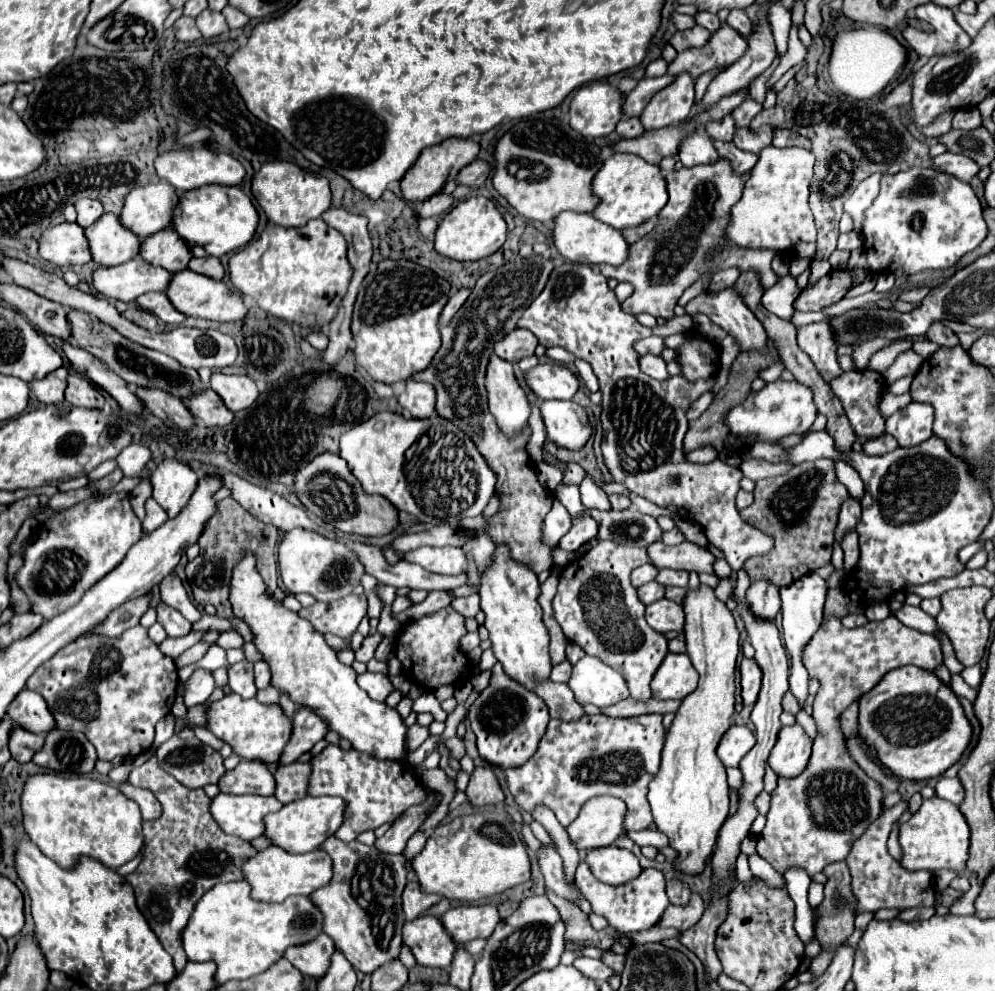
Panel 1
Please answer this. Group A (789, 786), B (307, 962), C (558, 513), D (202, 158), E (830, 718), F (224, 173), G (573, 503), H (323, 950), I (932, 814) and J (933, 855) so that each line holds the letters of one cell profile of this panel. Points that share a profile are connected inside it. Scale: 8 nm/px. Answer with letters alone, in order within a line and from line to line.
A E
B H
C
D F
G
I J

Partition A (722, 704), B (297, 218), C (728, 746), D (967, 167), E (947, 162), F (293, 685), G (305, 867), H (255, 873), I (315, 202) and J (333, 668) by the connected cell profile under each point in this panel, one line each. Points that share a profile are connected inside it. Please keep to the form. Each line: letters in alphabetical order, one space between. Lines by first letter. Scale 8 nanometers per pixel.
A
B I
C
D E
F J
G H

